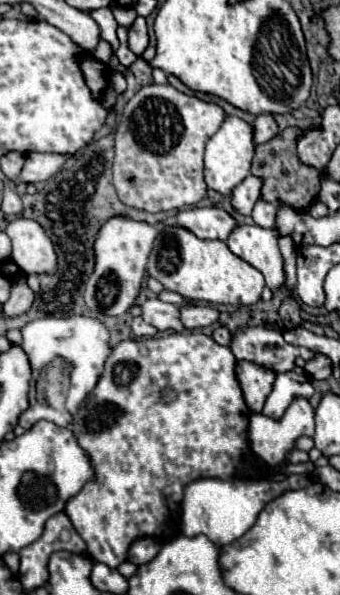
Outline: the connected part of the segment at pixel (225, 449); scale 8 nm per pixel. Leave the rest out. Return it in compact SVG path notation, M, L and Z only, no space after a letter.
M188 330L182 332L182 334L172 332L172 334L154 336L154 338L146 338L146 340L126 340L126 342L120 342L112 348L112 354L110 354L110 358L106 360L106 366L104 366L104 374L100 376L94 392L78 408L78 412L74 416L74 426L72 426L72 432L78 438L78 444L90 456L90 462L92 462L92 468L94 468L94 482L86 482L84 488L66 502L66 514L72 522L72 526L76 528L76 532L86 542L88 554L96 562L118 568L122 562L126 562L130 544L134 540L140 540L140 538L154 538L158 542L172 540L178 534L178 528L180 528L182 492L184 492L184 486L190 484L192 480L208 478L208 476L210 478L222 478L222 480L230 480L230 478L236 478L236 476L240 476L240 478L252 478L252 476L254 478L260 478L260 476L262 478L272 478L276 474L286 474L286 476L288 474L310 474L314 470L312 462L306 462L306 464L290 464L288 462L288 464L282 464L282 466L276 466L276 468L266 466L266 464L256 466L256 460L252 460L252 452L250 452L250 444L248 444L250 412L248 412L248 406L244 402L244 396L242 396L240 384L236 380L236 370L234 368L236 368L236 358L234 358L234 354L228 346L220 346L210 336L200 334L200 332L188 332Z

